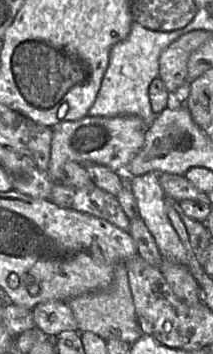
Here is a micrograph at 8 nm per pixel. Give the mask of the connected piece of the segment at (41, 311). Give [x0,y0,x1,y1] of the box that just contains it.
[32,300,78,338]

